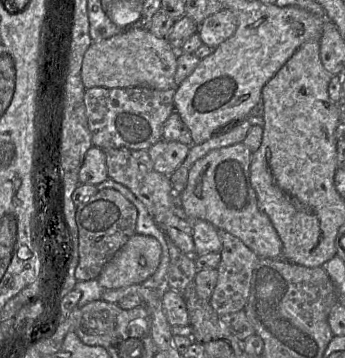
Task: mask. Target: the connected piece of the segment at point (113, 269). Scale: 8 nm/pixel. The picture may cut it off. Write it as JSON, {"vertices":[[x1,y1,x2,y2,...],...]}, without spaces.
{"vertices":[[134,234,103,267,97,281,105,290,142,284,157,271,161,254,157,239]]}

